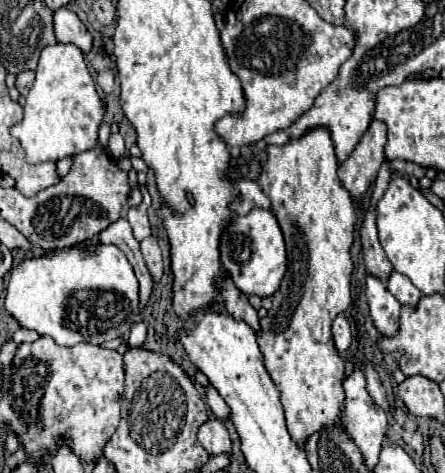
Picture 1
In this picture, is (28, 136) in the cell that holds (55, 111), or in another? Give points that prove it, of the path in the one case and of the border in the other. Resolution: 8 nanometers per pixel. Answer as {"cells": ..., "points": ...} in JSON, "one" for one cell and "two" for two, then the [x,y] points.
{"cells":"one","points":[[41,121]]}

